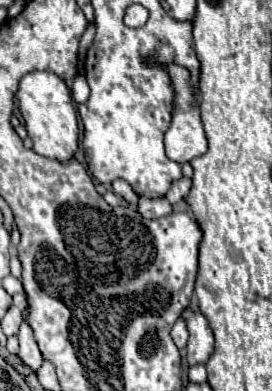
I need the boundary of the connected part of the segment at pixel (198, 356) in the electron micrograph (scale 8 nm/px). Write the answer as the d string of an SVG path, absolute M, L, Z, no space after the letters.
M184 310L182 314L188 322L188 364L196 366L196 364L206 364L212 350L214 350L214 336L210 334L208 322L202 314L192 314L190 310Z

